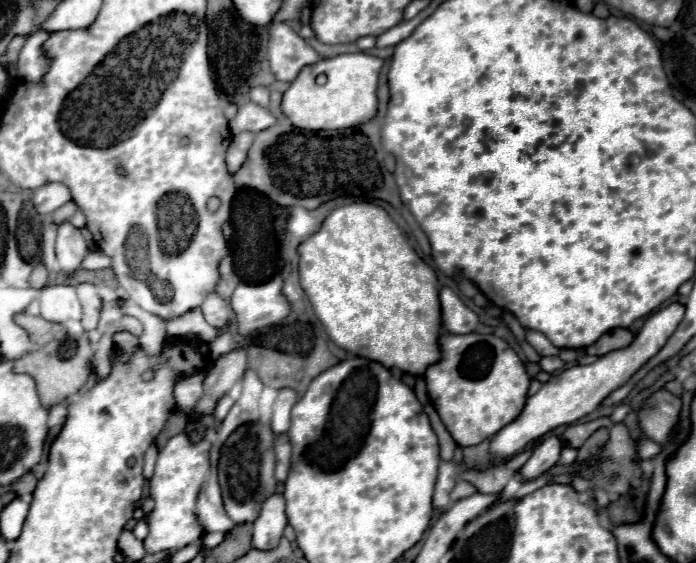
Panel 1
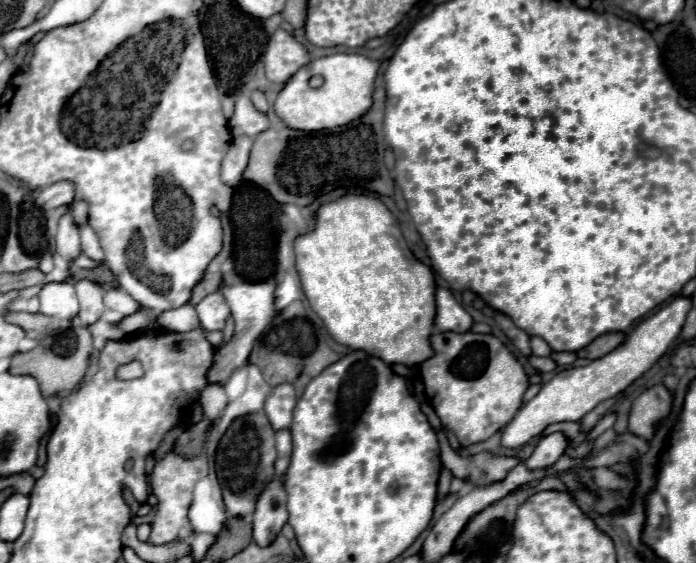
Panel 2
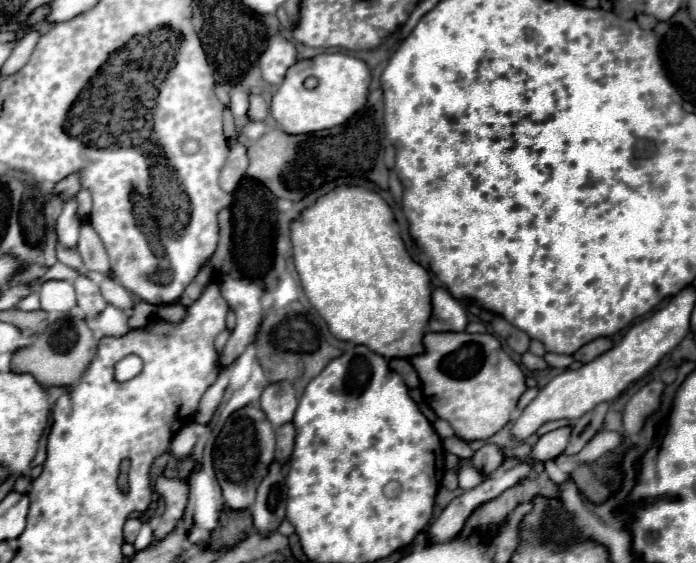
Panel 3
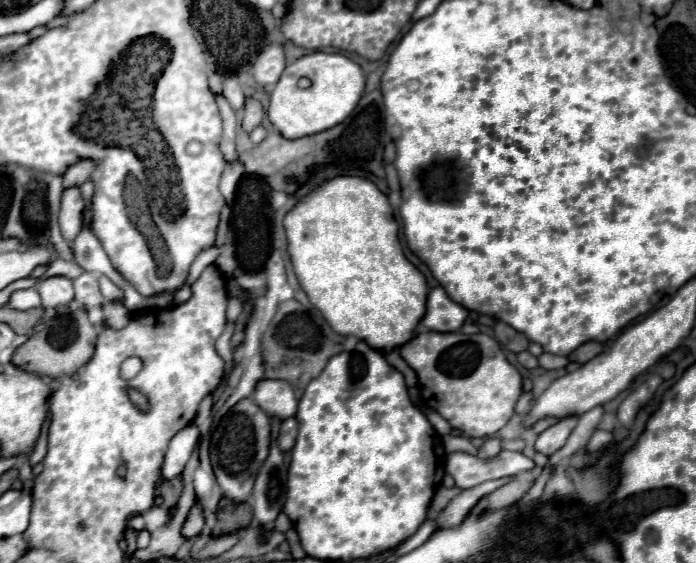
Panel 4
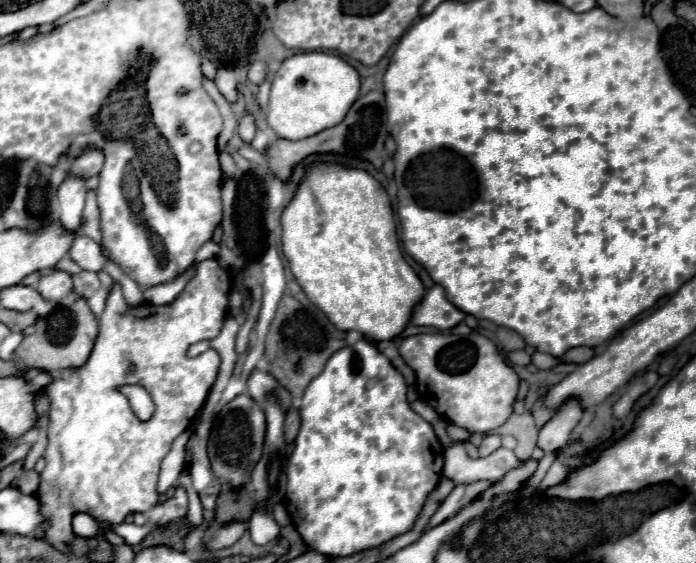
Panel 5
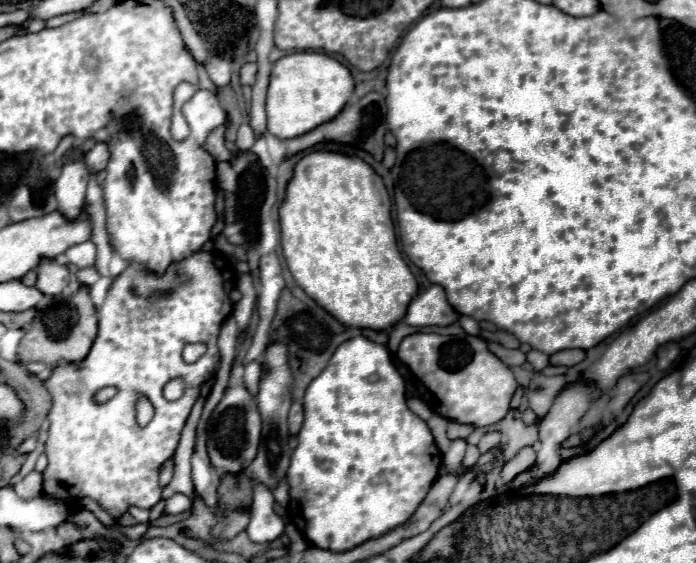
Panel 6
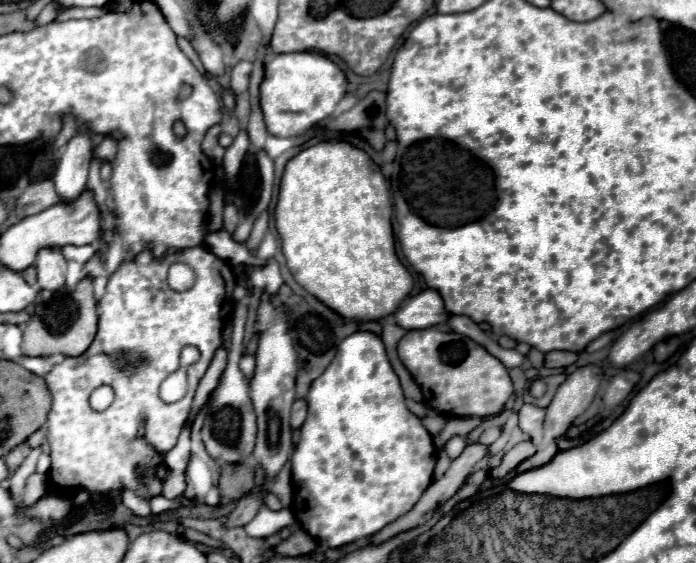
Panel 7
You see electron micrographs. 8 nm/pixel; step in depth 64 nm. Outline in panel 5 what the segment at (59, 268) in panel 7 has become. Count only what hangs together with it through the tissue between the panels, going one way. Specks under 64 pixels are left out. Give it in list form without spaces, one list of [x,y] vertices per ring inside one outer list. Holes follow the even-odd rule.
[[[52,270],[52,272],[46,272],[36,290],[40,292],[40,296],[44,300],[50,300],[50,302],[60,302],[62,298],[66,298],[70,292],[72,292],[72,276],[66,274],[66,272],[60,272],[60,270]]]

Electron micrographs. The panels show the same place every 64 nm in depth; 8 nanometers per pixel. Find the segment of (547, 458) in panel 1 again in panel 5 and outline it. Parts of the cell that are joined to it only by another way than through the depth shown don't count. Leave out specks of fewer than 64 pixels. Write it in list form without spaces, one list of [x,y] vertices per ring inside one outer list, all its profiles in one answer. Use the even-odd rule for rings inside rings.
[[[568,400],[556,412],[556,416],[540,430],[538,448],[542,448],[544,452],[554,452],[554,450],[564,448],[568,444],[570,432],[580,422],[582,414],[584,414],[584,408],[576,400]]]

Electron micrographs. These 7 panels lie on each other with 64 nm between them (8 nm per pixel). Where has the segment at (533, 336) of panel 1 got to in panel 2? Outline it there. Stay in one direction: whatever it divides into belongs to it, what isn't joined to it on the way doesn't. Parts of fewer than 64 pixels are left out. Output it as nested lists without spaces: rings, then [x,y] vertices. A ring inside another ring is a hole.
[[[532,336],[530,338],[530,348],[532,348],[532,354],[534,356],[550,356],[552,354],[552,348],[540,336]]]

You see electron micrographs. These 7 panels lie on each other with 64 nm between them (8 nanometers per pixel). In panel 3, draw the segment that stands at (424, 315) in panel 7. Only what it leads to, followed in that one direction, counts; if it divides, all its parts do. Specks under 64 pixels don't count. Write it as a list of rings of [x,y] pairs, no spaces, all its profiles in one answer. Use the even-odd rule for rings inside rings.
[[[436,288],[432,292],[432,318],[428,328],[432,332],[462,332],[468,324],[464,306],[446,290]]]

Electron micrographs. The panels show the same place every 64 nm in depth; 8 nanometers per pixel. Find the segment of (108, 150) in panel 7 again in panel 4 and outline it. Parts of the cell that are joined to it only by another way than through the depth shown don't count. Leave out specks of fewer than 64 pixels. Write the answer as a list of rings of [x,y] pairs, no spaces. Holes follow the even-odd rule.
[[[80,160],[78,164],[74,164],[74,166],[70,166],[68,168],[68,172],[64,174],[64,182],[62,182],[62,186],[64,188],[72,188],[72,186],[82,186],[88,178],[90,178],[90,174],[92,174],[92,170],[94,170],[94,166],[96,166],[96,162],[92,162],[92,160]]]

